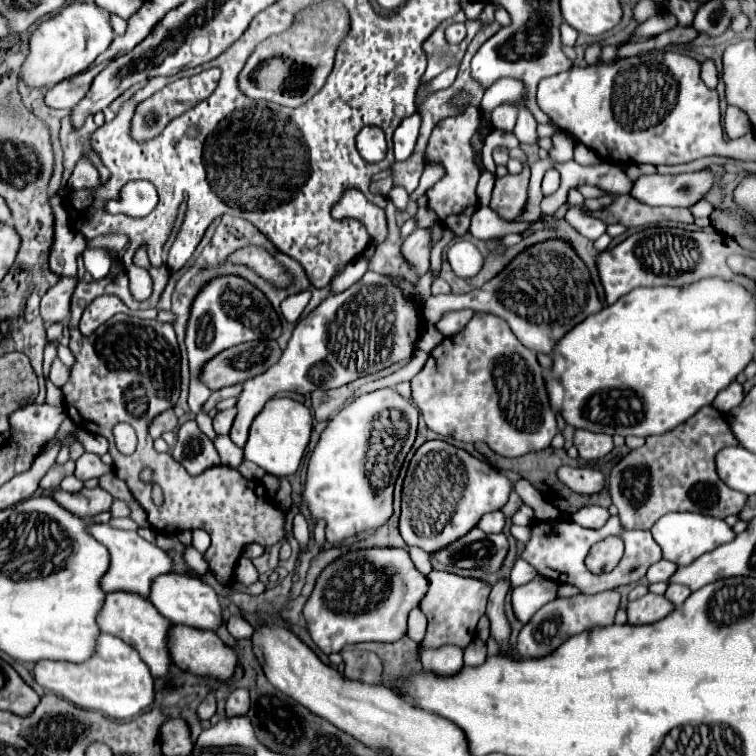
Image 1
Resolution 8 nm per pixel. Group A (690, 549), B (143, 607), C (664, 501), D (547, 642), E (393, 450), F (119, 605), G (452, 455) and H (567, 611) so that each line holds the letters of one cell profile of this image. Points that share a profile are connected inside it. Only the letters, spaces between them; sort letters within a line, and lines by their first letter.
A
B F
C
D H
E
G

